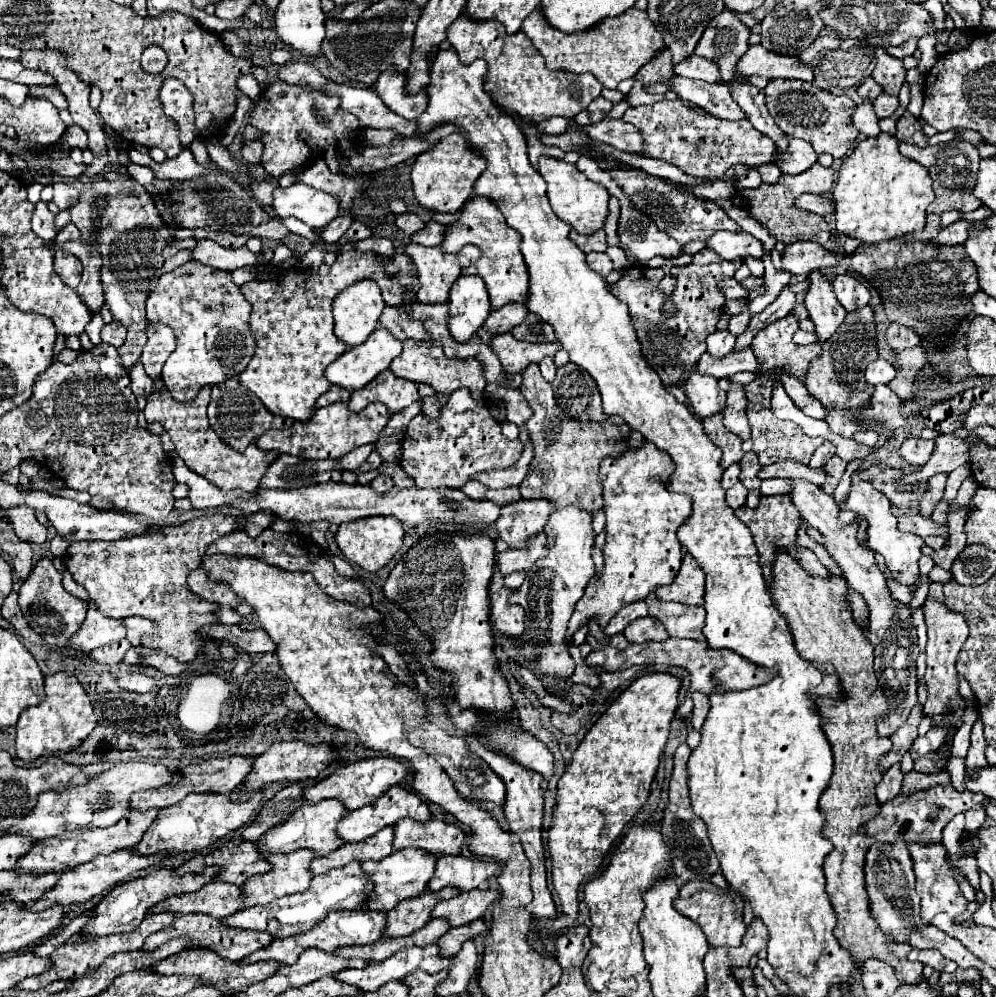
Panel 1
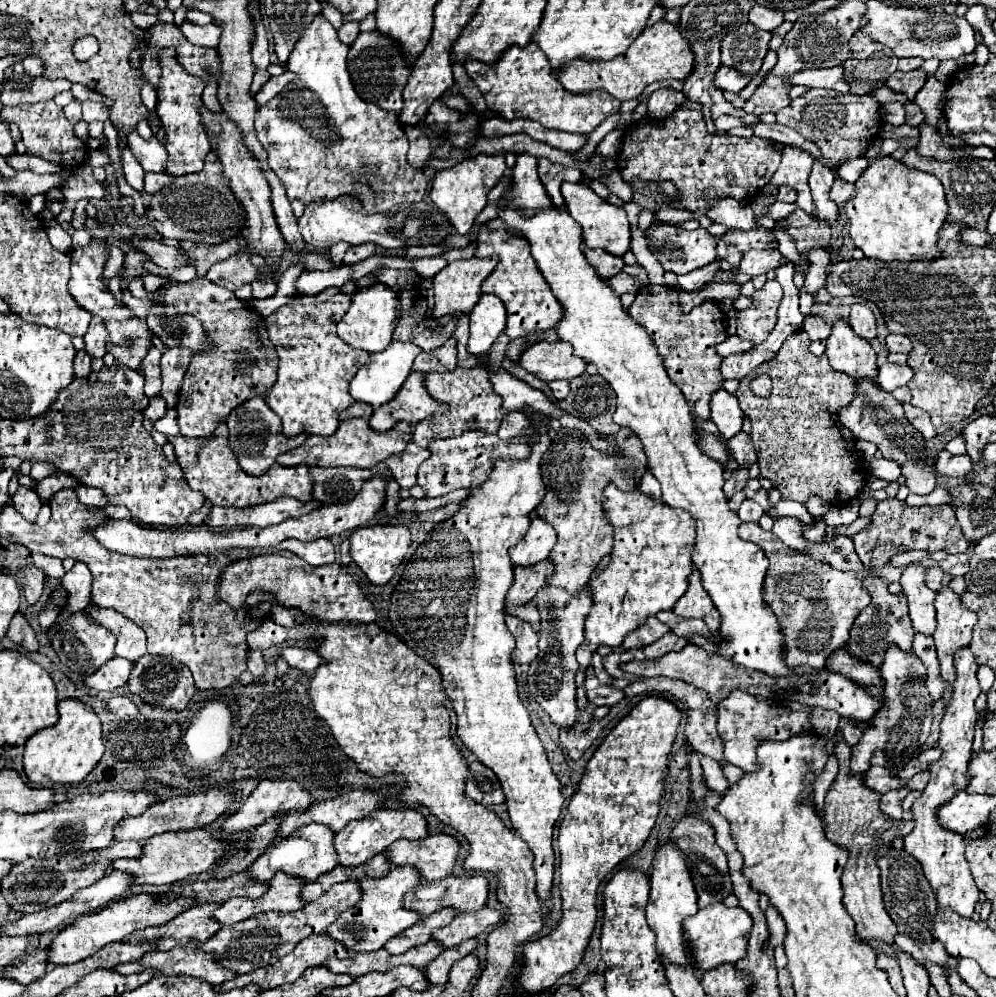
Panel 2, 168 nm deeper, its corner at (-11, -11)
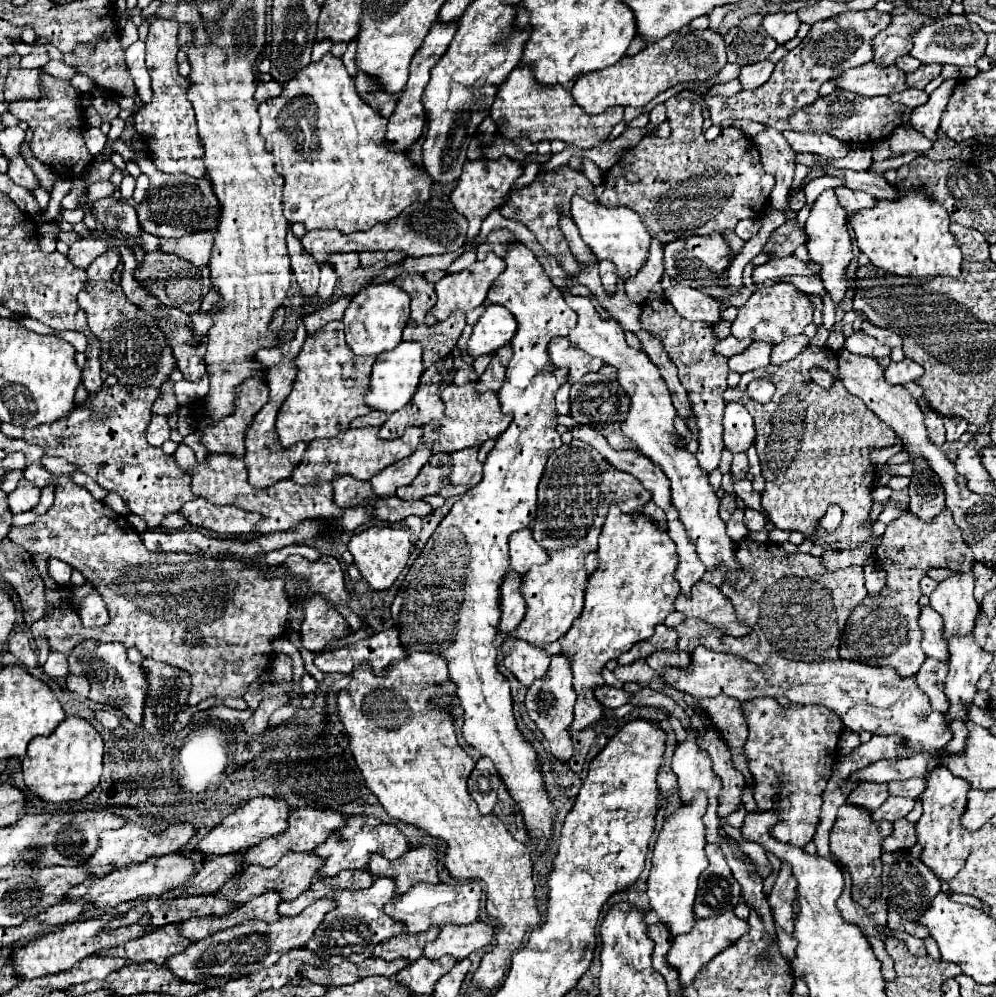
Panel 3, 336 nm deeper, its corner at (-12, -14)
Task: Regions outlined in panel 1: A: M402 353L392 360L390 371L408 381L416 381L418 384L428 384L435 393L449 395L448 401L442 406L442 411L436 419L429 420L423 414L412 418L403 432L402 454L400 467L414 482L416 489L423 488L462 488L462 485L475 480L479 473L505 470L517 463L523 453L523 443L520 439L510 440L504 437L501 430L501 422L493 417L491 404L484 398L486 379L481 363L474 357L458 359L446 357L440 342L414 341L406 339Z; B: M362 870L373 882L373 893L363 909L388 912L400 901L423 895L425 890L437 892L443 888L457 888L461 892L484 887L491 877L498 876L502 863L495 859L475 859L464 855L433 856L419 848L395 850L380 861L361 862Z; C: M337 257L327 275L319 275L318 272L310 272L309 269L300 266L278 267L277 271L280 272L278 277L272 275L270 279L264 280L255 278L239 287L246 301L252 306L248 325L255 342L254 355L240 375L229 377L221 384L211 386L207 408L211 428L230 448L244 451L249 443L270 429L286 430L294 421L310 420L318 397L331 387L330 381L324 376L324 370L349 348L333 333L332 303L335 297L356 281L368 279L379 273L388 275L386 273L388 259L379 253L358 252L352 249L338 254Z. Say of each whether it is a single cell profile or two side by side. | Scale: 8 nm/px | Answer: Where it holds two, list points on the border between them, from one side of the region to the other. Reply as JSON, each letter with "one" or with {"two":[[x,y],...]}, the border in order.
{"A":{"two":[[448,394],[456,388],[466,387],[476,399],[483,397]]},"B":{"two":[[437,856],[434,872],[426,885],[427,889]]},"C":{"two":[[237,376],[238,380],[251,390],[271,412],[280,416],[287,416],[293,421]]}}

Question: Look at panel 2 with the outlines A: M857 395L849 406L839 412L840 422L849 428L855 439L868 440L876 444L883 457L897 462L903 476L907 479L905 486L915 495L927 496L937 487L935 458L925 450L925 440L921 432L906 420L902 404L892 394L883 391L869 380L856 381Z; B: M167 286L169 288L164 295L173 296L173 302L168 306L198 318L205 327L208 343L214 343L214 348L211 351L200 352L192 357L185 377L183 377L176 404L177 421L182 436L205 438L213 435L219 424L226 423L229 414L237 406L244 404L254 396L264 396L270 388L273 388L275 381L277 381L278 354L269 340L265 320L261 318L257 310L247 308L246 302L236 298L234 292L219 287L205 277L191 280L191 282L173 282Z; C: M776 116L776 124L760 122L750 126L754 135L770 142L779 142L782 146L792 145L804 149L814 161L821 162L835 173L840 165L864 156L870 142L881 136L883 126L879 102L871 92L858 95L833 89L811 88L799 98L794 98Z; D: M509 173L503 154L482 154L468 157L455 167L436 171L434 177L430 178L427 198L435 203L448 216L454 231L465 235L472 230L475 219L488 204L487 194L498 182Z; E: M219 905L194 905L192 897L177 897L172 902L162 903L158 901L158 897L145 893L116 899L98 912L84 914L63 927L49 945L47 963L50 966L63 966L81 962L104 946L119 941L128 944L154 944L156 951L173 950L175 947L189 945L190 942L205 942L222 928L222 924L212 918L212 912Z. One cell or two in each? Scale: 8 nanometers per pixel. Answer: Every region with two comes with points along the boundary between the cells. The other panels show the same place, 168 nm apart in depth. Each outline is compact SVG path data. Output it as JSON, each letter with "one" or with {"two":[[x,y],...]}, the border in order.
{"A":"one","B":"one","C":{"two":[[777,123],[790,127],[811,140],[826,158],[838,166]]},"D":"one","E":{"two":[[193,905],[185,908],[164,923],[135,930],[119,940]]}}

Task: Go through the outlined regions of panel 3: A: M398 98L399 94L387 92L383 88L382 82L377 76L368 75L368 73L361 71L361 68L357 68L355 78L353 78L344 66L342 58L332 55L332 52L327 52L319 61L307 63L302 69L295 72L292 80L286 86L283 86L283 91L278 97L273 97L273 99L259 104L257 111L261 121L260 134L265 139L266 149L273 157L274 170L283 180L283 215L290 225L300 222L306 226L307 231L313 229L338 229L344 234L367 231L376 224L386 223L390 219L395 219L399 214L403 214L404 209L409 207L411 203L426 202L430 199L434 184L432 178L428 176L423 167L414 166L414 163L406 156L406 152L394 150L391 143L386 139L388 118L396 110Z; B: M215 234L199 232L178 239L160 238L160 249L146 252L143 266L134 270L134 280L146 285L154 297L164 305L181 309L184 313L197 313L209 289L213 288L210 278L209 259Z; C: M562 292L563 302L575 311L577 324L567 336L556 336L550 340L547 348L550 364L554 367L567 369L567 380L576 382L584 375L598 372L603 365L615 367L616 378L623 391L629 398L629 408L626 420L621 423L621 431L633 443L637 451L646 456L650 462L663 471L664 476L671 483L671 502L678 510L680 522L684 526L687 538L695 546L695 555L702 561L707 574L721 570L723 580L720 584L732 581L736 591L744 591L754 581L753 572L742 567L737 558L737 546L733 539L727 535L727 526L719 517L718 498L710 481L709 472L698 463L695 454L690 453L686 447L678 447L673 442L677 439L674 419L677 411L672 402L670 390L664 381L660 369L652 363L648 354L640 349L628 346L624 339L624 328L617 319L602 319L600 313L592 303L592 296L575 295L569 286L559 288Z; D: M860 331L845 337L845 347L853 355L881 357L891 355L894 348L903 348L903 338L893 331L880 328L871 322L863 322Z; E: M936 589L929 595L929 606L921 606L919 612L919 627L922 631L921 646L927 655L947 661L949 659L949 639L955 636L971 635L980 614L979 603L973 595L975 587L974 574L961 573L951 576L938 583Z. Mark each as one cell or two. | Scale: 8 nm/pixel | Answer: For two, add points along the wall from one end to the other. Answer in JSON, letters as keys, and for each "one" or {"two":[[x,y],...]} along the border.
{"A":{"two":[[355,78],[354,85],[357,94],[387,118]]},"B":{"two":[[158,250],[174,252],[197,265],[208,264]]},"C":{"two":[[567,336],[573,346],[591,356],[598,357],[605,364]]},"D":{"two":[[862,330],[877,339],[891,349]]},"E":{"two":[[929,606],[942,619],[942,638],[946,643]]}}

